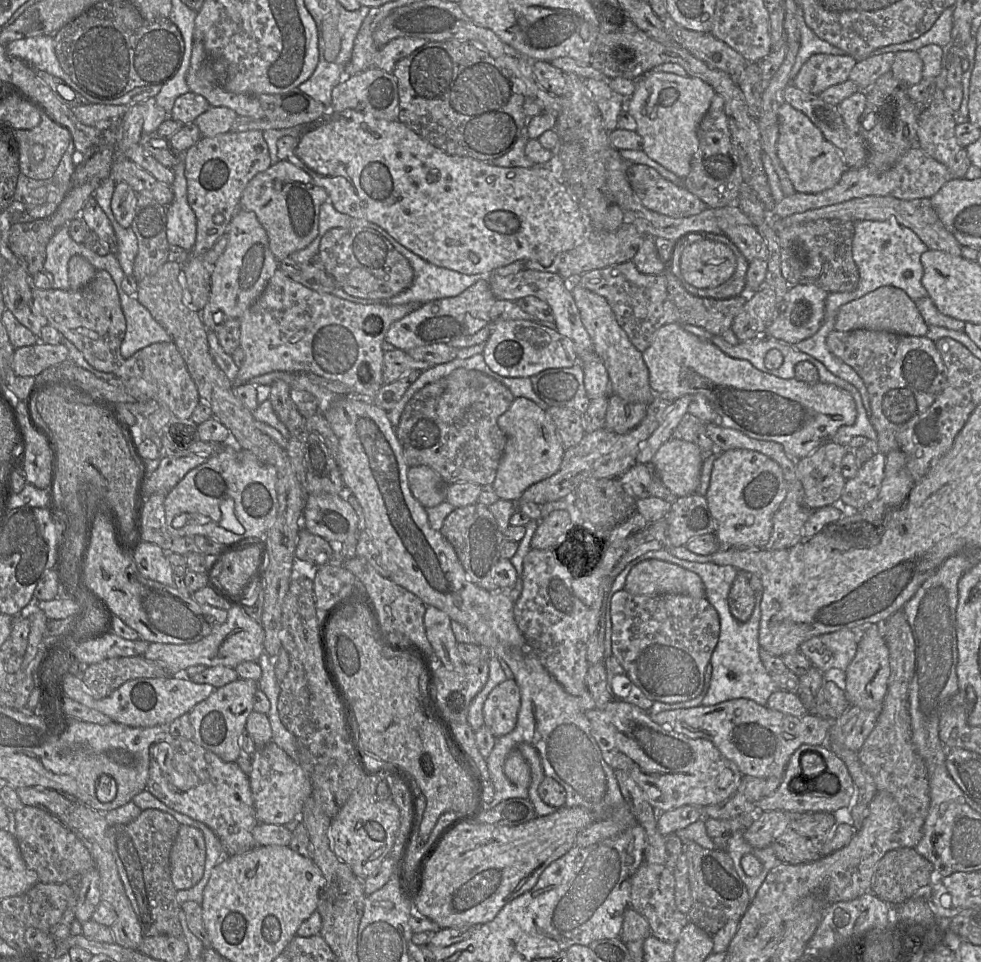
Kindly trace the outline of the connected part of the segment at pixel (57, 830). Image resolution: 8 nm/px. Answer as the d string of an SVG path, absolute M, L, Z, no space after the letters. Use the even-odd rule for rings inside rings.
M23 806L14 813L14 837L28 868L38 874L43 884L63 884L74 876L82 876L94 867L94 860L81 840L65 825L47 812L32 806Z

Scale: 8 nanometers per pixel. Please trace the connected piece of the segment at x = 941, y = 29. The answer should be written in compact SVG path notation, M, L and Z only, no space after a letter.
M953 8L944 10L934 25L920 37L901 44L892 44L880 48L881 53L898 53L902 51L918 51L921 47L934 44L944 47L951 43L953 27Z

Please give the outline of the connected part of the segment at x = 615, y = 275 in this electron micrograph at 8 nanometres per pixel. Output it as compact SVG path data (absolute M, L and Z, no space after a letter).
M632 261L586 272L573 281L606 299L617 323L640 352L650 346L655 332L661 326L680 324L680 314L668 295L665 276L643 274Z

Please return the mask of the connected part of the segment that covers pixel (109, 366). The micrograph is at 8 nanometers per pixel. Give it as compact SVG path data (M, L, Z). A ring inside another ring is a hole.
M97 270L94 279L78 291L32 288L32 294L48 323L70 340L93 368L135 385L148 399L167 407L175 419L190 420L201 398L173 341L151 344L127 359L121 355L126 319L117 286L107 271Z

